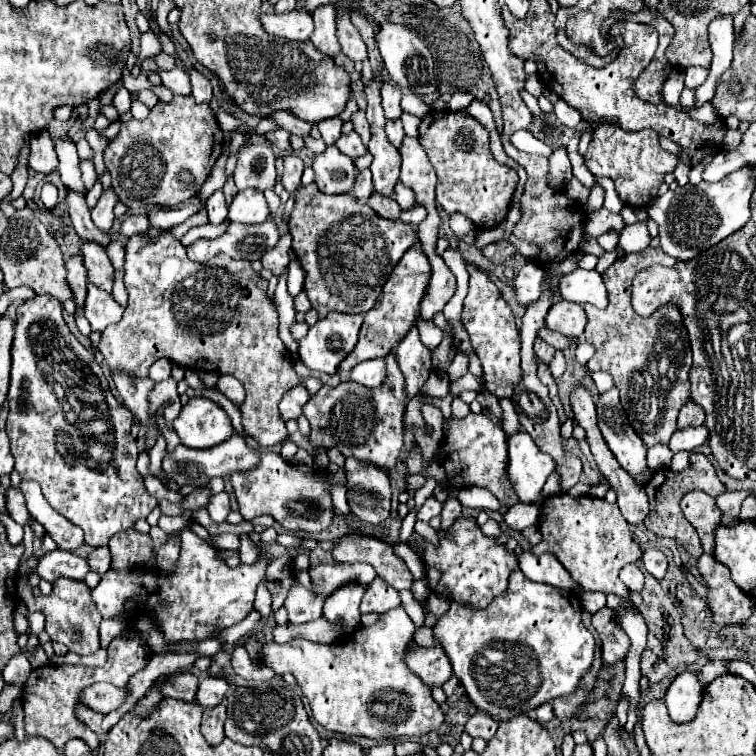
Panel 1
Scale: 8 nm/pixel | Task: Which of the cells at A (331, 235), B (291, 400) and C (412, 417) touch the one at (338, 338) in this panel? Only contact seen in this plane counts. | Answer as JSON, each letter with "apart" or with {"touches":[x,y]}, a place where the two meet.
{"A":{"touches":[341,312]},"B":"apart","C":"apart"}

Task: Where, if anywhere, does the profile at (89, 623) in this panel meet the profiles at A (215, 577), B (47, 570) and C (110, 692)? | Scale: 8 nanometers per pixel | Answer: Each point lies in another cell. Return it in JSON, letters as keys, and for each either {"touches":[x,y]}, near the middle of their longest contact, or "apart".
{"A":{"touches":[95,604]},"B":{"touches":[69,578]},"C":"apart"}

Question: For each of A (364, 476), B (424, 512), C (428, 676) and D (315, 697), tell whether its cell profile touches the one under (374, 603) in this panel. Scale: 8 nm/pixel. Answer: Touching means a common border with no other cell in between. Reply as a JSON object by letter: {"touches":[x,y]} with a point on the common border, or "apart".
{"A":"apart","B":"apart","C":"apart","D":{"touches":[390,610]}}

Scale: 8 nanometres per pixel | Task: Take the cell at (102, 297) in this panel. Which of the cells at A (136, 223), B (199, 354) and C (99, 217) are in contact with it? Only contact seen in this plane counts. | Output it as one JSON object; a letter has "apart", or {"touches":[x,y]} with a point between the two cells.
{"A":"apart","B":{"touches":[115,322]},"C":"apart"}

